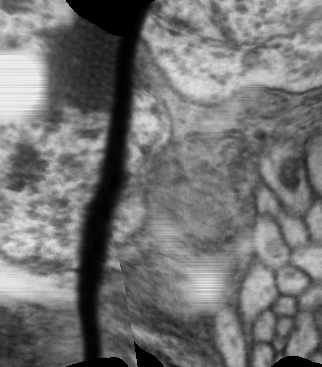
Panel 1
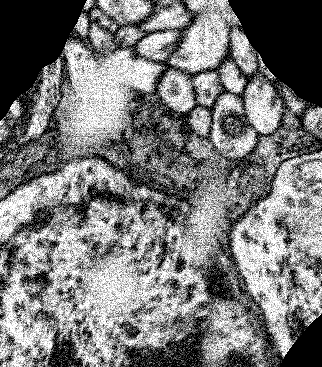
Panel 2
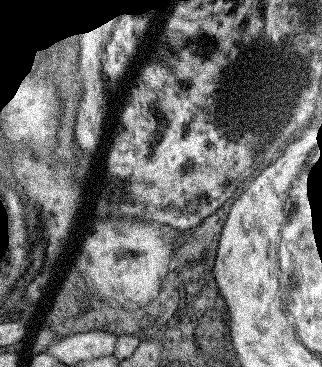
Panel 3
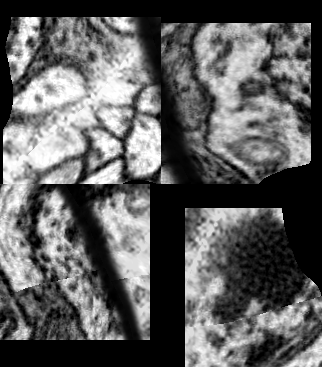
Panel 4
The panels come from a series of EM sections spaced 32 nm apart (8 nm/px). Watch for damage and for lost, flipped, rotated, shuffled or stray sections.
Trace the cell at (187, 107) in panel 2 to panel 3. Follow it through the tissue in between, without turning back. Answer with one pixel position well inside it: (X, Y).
(91, 345)

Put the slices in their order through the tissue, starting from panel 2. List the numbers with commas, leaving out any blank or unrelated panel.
2, 4, 1, 3

